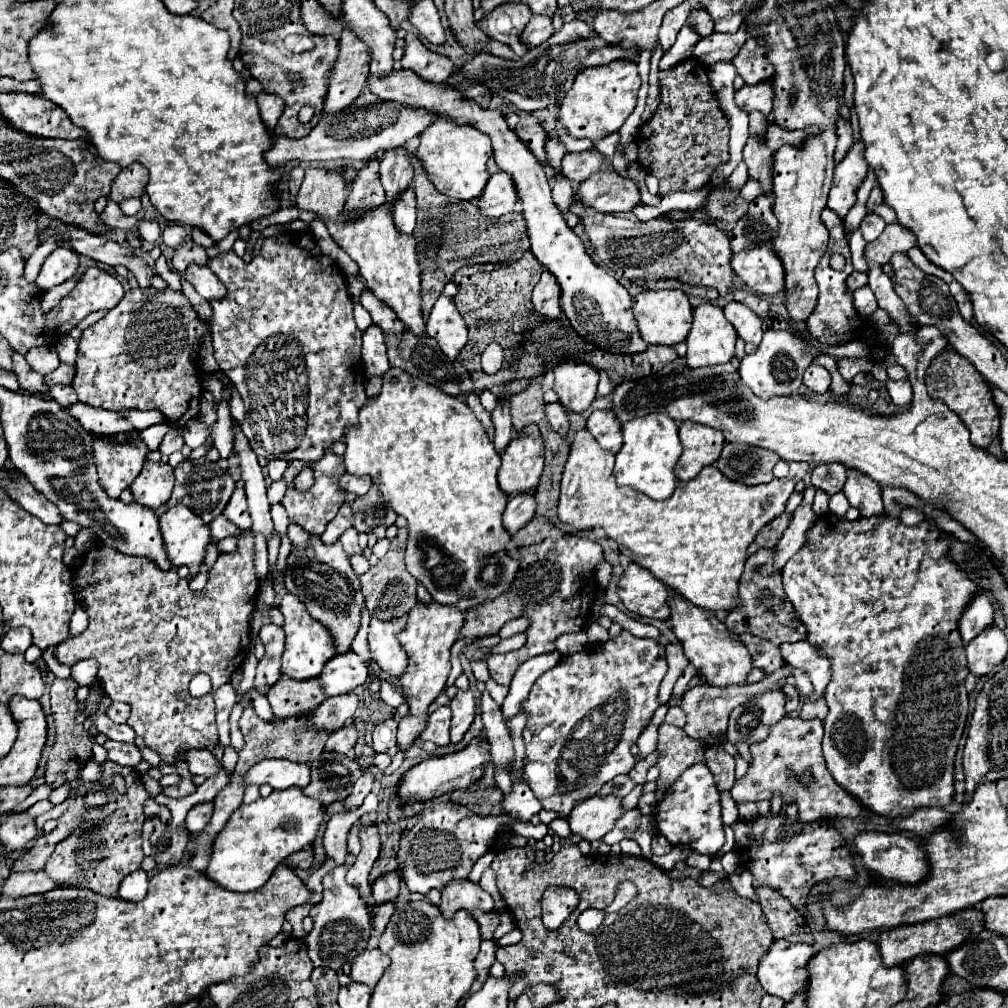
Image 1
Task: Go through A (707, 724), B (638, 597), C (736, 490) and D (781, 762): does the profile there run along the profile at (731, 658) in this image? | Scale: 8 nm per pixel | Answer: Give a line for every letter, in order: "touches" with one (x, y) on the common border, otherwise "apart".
A: touches (724, 687)
B: touches (669, 606)
C: touches (695, 604)
D: apart

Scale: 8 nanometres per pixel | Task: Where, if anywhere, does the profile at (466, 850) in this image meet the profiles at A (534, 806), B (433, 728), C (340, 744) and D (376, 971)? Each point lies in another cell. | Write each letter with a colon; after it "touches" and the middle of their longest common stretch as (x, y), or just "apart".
A: touches (515, 817)
B: apart
C: apart
D: apart

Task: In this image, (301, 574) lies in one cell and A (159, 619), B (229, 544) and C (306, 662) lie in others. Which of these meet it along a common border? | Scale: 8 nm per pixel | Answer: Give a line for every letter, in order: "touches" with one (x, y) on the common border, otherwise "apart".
A: apart
B: apart
C: touches (315, 620)

